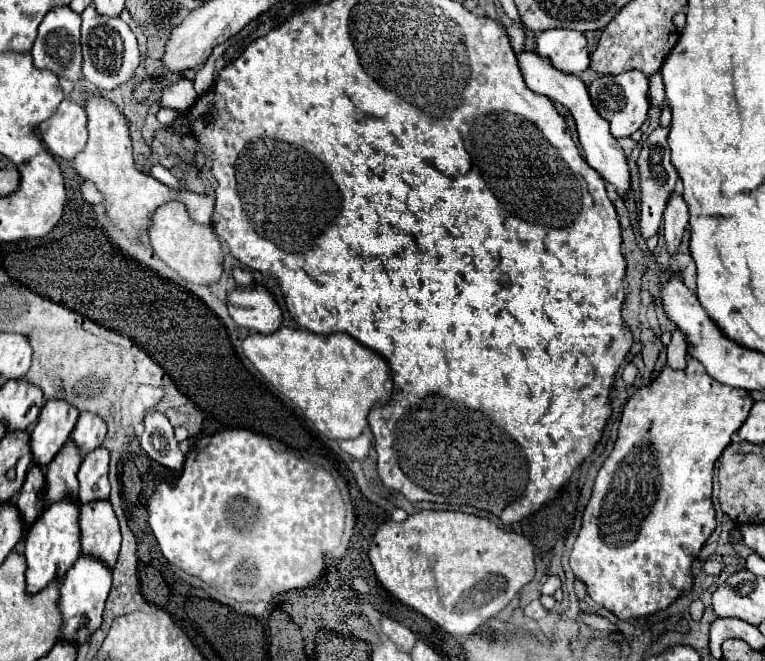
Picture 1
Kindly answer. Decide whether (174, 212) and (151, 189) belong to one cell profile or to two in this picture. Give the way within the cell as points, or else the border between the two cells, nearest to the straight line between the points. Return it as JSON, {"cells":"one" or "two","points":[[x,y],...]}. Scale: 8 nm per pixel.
{"cells":"two","points":[[147,242],[150,217],[157,211],[158,207],[170,201],[181,201],[188,208],[189,216],[193,220],[201,224],[212,225]]}

